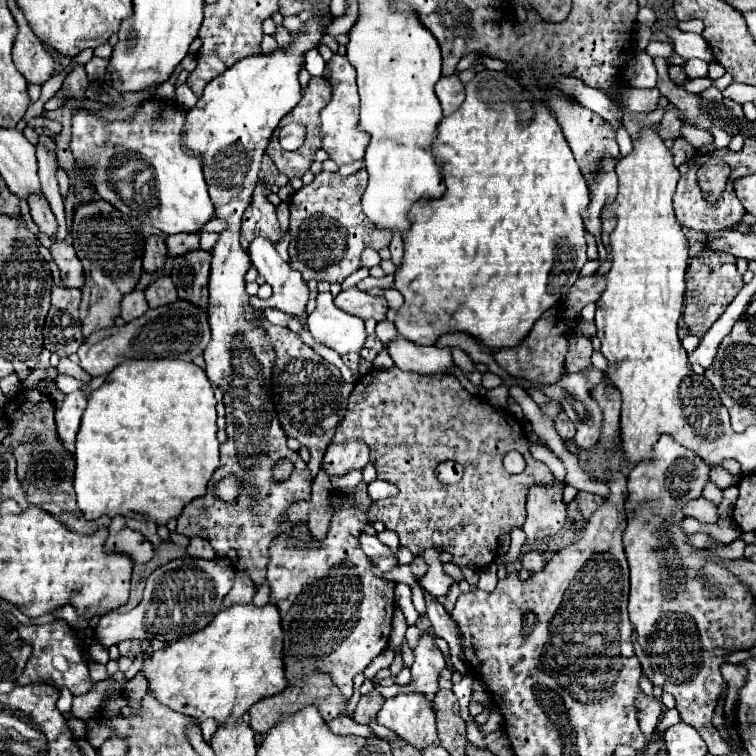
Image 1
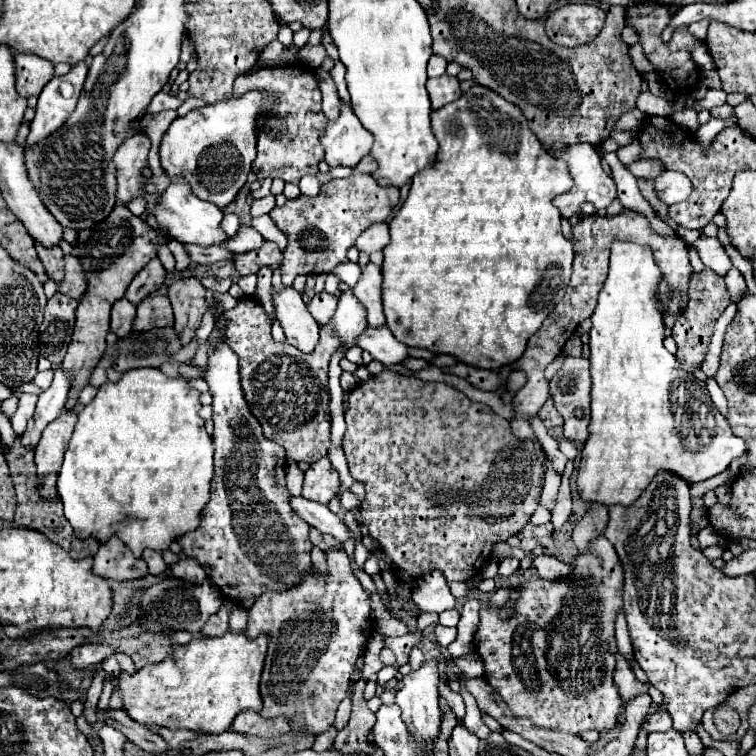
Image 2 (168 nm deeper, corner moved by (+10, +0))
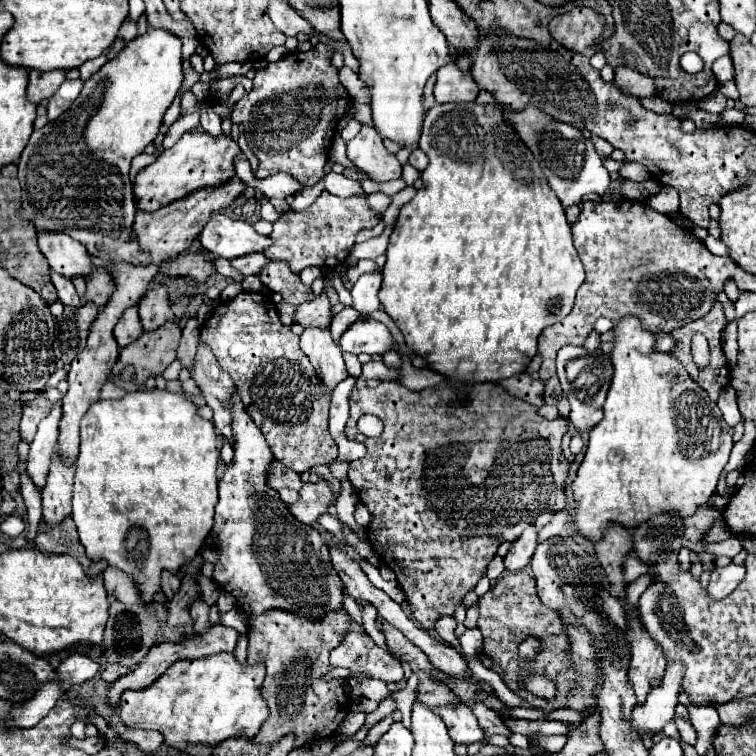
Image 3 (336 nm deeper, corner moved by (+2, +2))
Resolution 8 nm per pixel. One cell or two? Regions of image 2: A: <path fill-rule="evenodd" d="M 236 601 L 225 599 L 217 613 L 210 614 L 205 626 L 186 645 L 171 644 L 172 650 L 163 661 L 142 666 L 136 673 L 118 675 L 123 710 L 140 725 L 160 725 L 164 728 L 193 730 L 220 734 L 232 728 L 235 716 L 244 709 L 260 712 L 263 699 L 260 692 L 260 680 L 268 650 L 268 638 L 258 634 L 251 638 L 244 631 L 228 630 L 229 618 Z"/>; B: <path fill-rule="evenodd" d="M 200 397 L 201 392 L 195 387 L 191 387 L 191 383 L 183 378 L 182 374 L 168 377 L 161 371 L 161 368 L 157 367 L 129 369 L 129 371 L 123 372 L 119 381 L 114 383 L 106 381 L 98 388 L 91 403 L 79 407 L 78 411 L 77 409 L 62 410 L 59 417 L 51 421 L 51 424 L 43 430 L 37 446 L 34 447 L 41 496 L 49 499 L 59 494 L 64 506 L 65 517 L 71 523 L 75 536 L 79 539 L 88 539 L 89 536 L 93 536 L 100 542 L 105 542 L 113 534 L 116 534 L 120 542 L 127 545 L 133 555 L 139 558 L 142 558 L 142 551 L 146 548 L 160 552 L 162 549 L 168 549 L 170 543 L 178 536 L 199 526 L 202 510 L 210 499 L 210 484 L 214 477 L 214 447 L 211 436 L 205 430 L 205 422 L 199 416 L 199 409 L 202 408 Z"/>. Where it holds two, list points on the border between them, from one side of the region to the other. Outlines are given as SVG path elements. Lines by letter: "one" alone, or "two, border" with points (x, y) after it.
A: two, border (228, 630), (219, 635), (200, 632)
B: two, border (78, 411), (55, 481), (58, 493)

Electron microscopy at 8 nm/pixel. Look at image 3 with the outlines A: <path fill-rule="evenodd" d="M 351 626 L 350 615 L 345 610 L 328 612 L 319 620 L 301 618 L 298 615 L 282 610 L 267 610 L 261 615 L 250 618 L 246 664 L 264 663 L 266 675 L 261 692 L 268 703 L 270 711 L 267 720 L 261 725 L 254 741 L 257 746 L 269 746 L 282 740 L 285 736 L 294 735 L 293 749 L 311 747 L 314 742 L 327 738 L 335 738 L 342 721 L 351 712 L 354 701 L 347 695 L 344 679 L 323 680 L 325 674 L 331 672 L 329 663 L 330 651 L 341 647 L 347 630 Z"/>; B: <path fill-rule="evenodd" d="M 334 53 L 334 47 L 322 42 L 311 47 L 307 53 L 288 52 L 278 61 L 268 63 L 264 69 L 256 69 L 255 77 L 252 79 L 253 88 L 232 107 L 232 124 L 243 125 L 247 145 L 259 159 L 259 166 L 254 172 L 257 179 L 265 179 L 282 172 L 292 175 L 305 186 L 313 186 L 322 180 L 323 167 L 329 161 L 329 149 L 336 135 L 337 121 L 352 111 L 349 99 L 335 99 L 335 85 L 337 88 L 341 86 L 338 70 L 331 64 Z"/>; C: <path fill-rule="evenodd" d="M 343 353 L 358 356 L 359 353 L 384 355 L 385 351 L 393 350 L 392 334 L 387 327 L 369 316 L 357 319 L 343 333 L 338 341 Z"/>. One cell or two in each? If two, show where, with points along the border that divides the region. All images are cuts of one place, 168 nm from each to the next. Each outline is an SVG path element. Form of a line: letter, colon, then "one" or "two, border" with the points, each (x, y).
A: one
B: one
C: one

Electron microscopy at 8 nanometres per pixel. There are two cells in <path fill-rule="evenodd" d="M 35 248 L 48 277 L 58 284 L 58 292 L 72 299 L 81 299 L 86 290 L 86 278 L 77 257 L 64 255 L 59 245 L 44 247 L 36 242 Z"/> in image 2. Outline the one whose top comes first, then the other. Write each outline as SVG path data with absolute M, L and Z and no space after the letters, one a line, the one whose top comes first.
M35 243L36 253L47 272L55 283L60 283L64 274L64 253L59 245L44 247L41 243Z
M64 255L64 274L58 287L58 292L72 299L79 300L85 294L86 278L77 257Z

